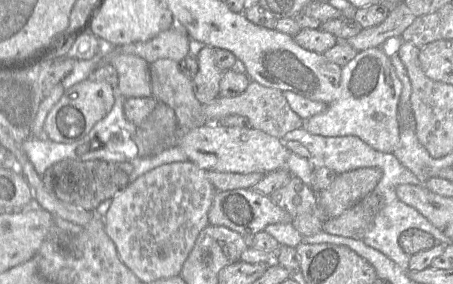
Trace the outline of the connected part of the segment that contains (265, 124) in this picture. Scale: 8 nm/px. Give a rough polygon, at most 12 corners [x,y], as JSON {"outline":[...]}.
{"outline":[[250,81],[235,97],[203,105],[210,122],[228,115],[282,139],[302,128],[283,92]]}

